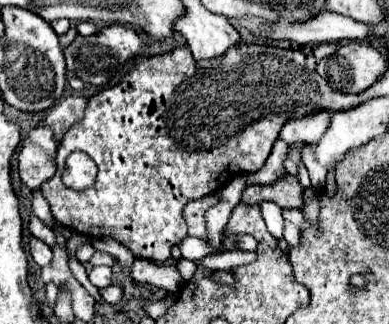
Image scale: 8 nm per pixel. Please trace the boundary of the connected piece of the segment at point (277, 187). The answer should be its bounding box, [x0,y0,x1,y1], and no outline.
[241,175,303,209]

